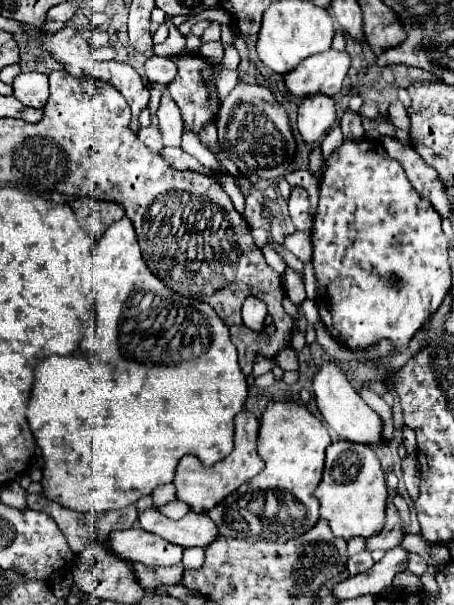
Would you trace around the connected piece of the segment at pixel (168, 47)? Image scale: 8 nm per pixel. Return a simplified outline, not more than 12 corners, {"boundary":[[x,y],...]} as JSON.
{"boundary":[[170,34],[156,54],[174,58],[168,84],[184,130],[200,134],[216,120],[220,100],[214,64],[186,50],[186,38]]}

